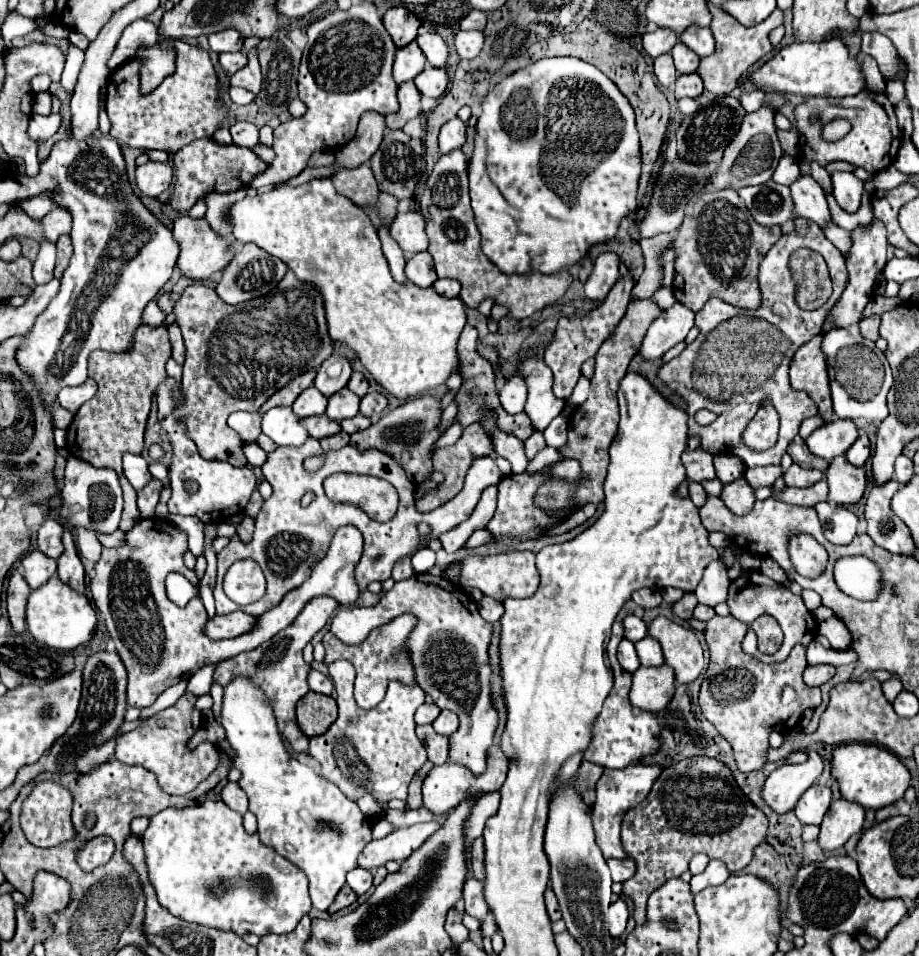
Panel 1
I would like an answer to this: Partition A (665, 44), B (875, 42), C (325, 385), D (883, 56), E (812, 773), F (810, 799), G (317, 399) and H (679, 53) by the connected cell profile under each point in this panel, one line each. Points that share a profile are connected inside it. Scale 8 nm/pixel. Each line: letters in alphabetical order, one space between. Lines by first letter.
A
B D
C
E
F
G
H

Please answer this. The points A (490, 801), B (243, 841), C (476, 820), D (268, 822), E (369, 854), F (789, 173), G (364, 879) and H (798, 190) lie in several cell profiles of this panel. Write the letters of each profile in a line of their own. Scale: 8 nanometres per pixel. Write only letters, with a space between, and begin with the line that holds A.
A C
B
D
E
F
G
H

